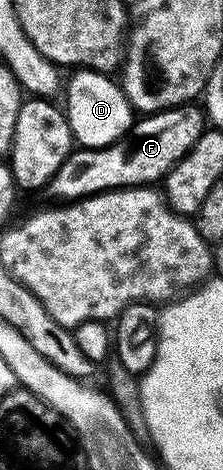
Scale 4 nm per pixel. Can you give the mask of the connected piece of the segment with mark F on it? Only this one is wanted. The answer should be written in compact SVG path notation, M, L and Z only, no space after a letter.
M195 105L170 107L164 111L156 111L154 115L143 115L136 118L131 124L130 131L123 138L108 147L85 147L72 150L71 156L57 169L49 184L49 191L56 195L59 201L74 201L85 199L88 195L100 195L102 191L120 191L122 187L146 187L158 184L167 178L167 175L193 149L195 142L202 137L205 130L205 115Z

